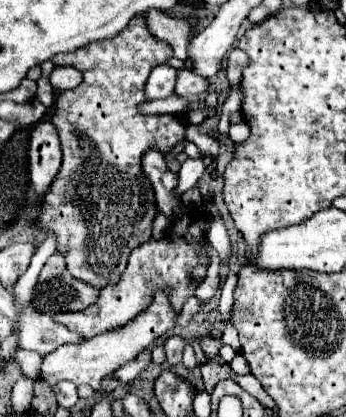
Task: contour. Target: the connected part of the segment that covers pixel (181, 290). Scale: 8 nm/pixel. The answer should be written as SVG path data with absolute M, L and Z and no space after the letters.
M186 210L182 218L174 220L170 232L164 238L148 240L142 246L132 250L132 254L128 258L128 266L126 266L124 274L120 276L120 282L102 288L102 294L94 306L80 310L80 312L52 314L52 318L56 322L62 322L62 326L66 326L68 330L82 334L82 338L92 338L96 334L114 330L114 328L126 324L128 320L132 320L134 316L138 316L152 302L150 298L154 296L156 290L166 292L170 296L172 306L180 312L184 300L188 296L194 296L194 290L198 286L196 282L192 282L188 278L188 272L198 264L208 264L208 260L204 256L196 256L196 248L206 238L206 230L208 230L206 218L202 218L200 214L190 214Z

